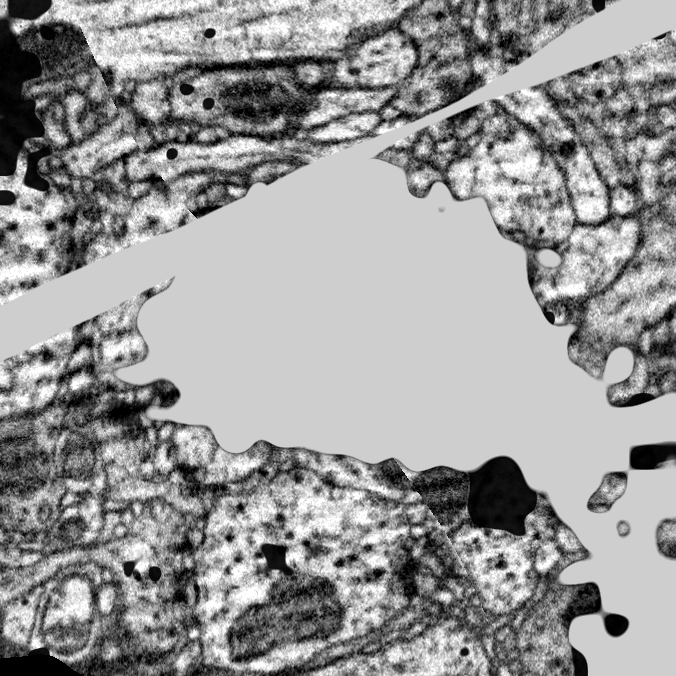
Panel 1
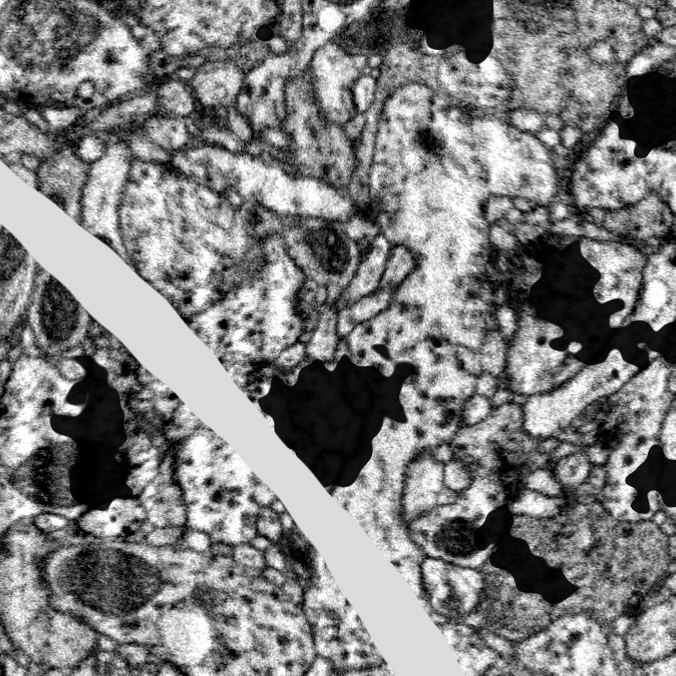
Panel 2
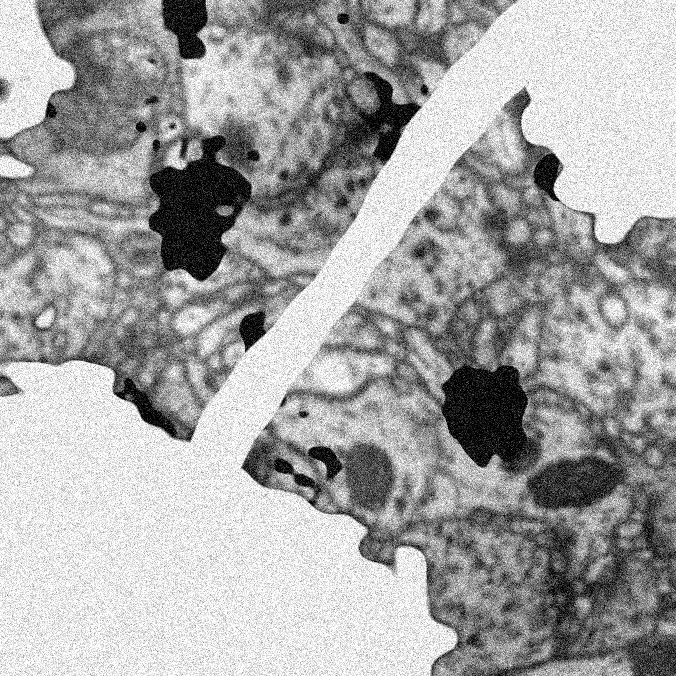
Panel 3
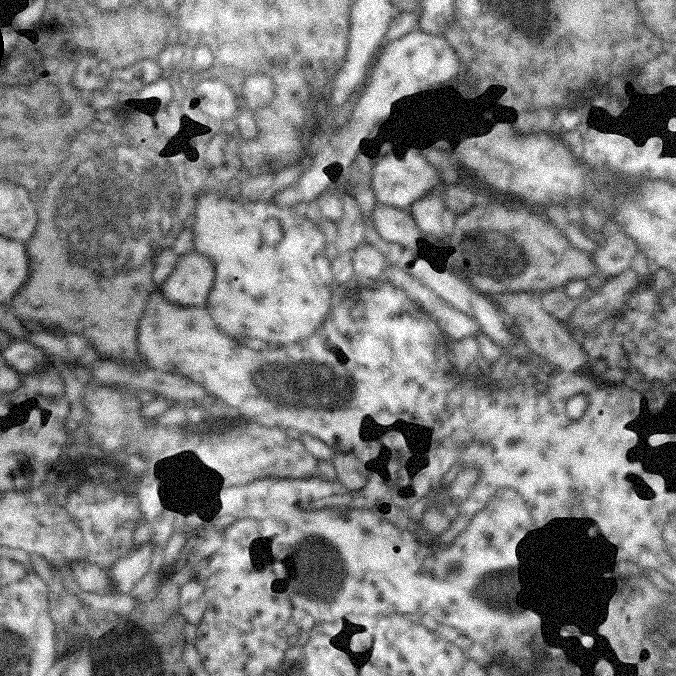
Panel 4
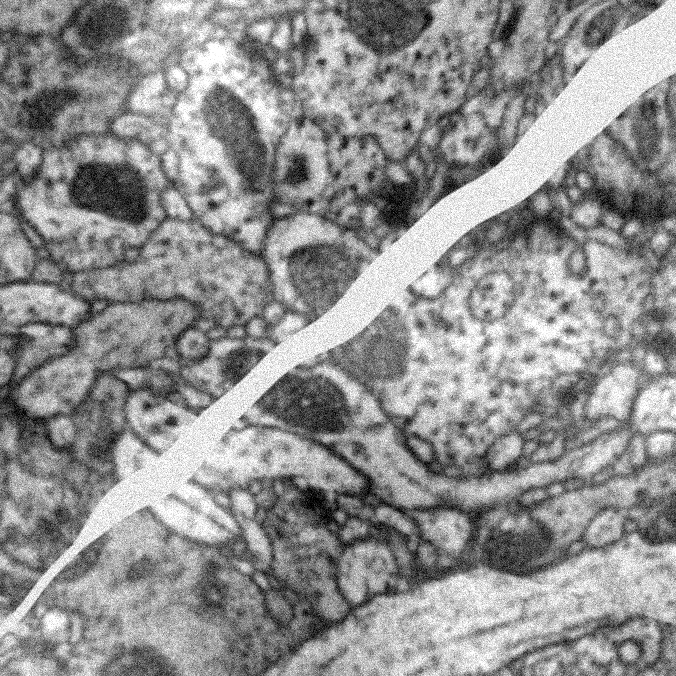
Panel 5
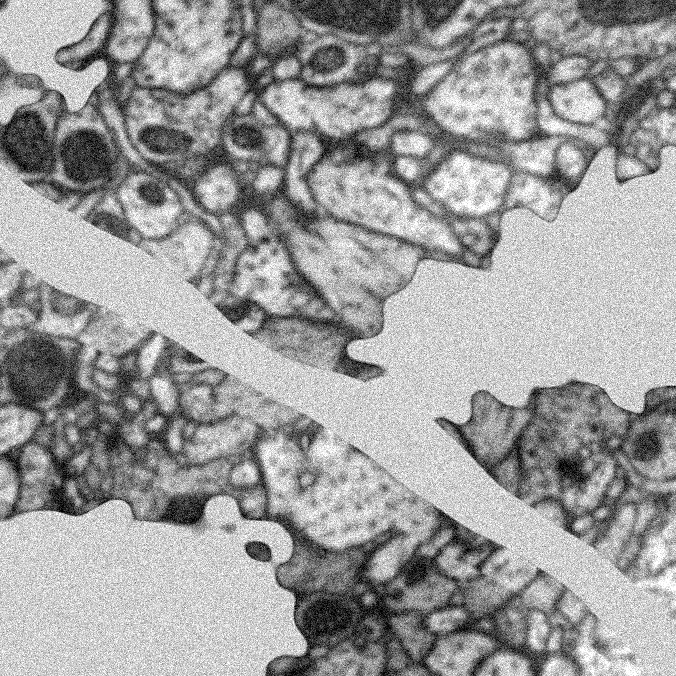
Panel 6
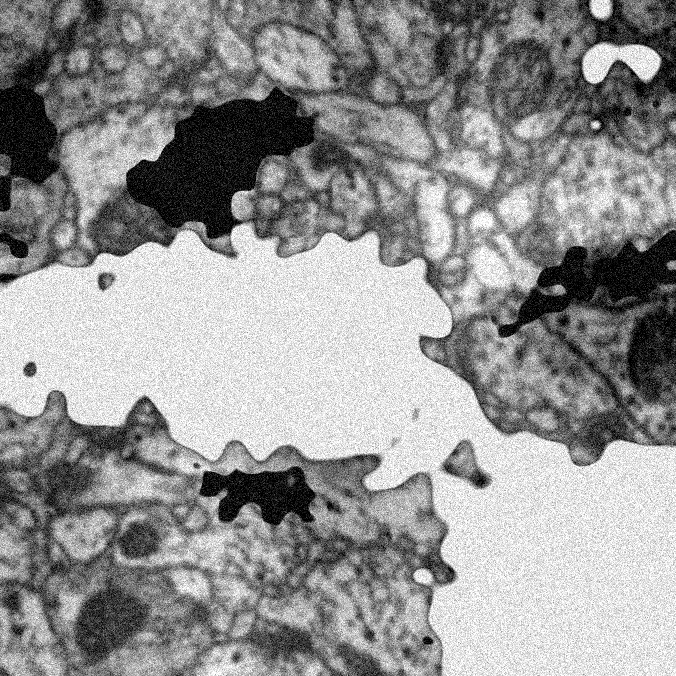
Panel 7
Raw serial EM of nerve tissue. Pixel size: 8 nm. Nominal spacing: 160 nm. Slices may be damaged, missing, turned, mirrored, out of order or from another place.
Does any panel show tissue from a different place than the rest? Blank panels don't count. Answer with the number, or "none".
6

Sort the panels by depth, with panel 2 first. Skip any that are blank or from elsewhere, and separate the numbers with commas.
2, 7, 3, 4, 1, 5

